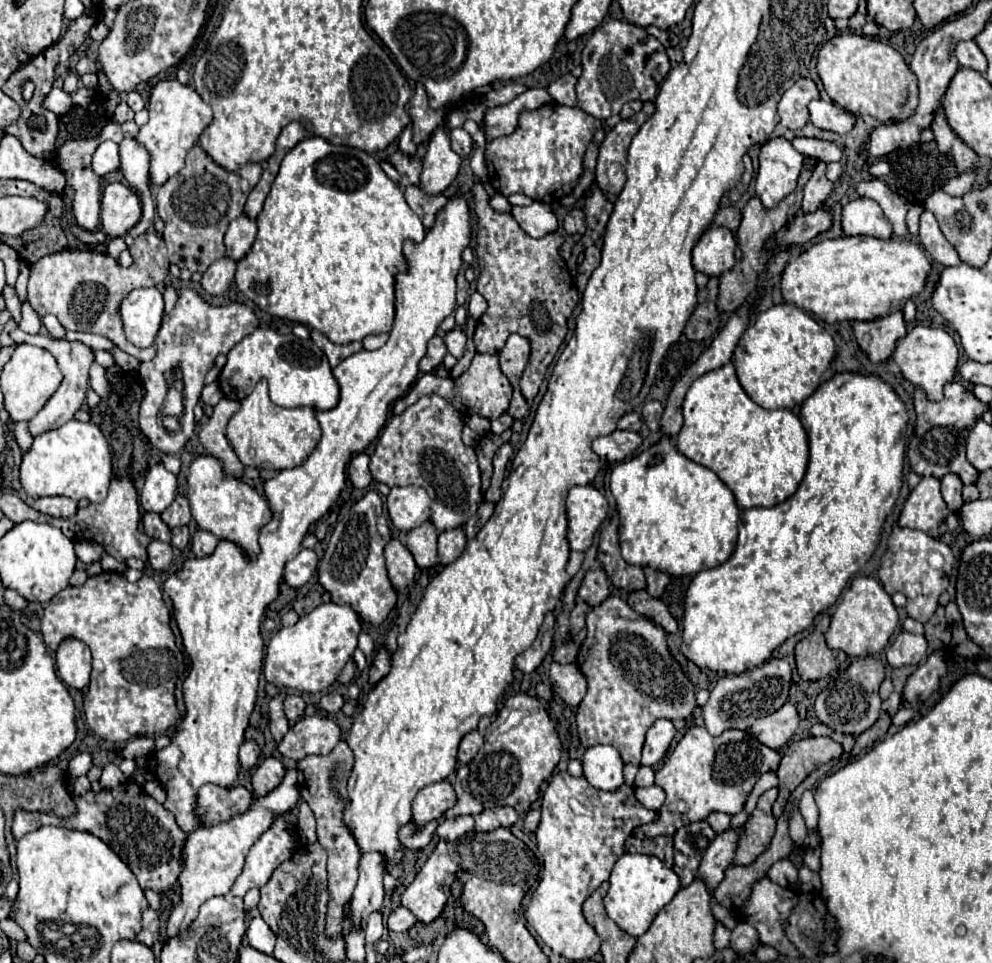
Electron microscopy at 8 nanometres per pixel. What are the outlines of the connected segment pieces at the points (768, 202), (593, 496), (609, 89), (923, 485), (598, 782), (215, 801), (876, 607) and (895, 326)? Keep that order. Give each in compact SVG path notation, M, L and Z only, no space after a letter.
M769 138L761 146L755 190L765 208L773 208L779 200L795 190L801 168L803 156L787 138Z
M573 486L567 496L569 532L567 540L571 550L587 550L601 522L607 518L607 498L595 486Z
M609 20L595 28L583 48L581 66L583 74L575 86L577 106L599 120L619 114L623 104L631 100L655 100L657 90L671 68L665 46L647 34L645 28L629 24L627 20Z
M929 476L921 478L917 488L909 494L897 524L921 530L931 538L941 538L959 526L959 518L953 510L947 508L939 492L939 480Z
M593 746L583 756L583 772L591 786L615 790L623 784L623 760L613 746Z
M205 784L197 792L195 816L201 826L215 826L227 822L237 814L247 812L255 800L255 794L245 786L215 786Z
M857 576L851 580L847 592L837 602L837 608L831 616L831 626L825 634L827 646L833 650L843 650L847 656L873 656L879 654L887 644L889 638L899 622L897 610L893 606L891 596L881 588L881 584L867 576Z
M901 310L879 320L853 322L853 332L859 346L869 354L873 362L887 360L895 350L895 342L907 334Z

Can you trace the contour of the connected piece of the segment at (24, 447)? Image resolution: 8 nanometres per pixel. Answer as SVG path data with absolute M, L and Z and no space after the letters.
M19 422L19 424L15 426L15 438L17 438L17 444L19 444L21 452L25 454L25 452L29 450L31 442L33 442L33 436L31 436L31 432L29 432L29 422Z

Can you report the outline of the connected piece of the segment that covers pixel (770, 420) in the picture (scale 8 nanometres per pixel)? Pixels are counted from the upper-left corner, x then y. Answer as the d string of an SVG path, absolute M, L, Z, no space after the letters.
M733 362L691 384L683 402L683 418L677 450L713 470L733 492L739 508L771 508L795 494L809 460L809 442L801 420L791 410L765 410L755 404L741 388Z

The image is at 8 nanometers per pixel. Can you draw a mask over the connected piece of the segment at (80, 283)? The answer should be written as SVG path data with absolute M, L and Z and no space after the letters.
M147 230L141 238L134 240L130 248L133 266L123 268L119 266L109 254L89 252L89 250L61 250L37 260L31 268L29 278L29 302L39 316L55 314L59 322L67 330L75 332L97 332L113 340L123 352L137 356L141 362L147 362L155 356L155 348L139 350L129 344L121 328L119 306L121 300L133 288L145 286L159 286L165 276L165 242L155 234L155 230Z

